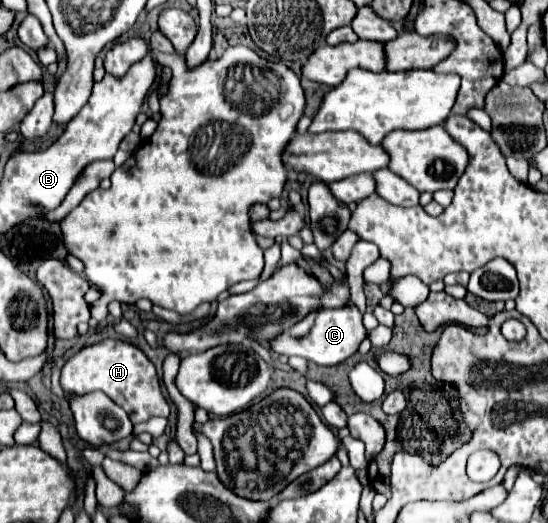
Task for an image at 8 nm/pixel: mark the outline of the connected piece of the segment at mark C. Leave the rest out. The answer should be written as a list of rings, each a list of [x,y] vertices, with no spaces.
[[[353,302],[347,304],[347,308],[321,308],[317,312],[317,320],[315,320],[313,328],[309,330],[309,334],[305,334],[303,338],[293,338],[289,332],[281,332],[279,336],[273,336],[269,340],[269,346],[277,354],[301,356],[319,366],[335,366],[335,364],[341,364],[343,360],[347,360],[349,356],[353,356],[357,352],[359,344],[365,340],[367,330],[361,320],[363,320],[363,314],[357,310],[357,306]]]

